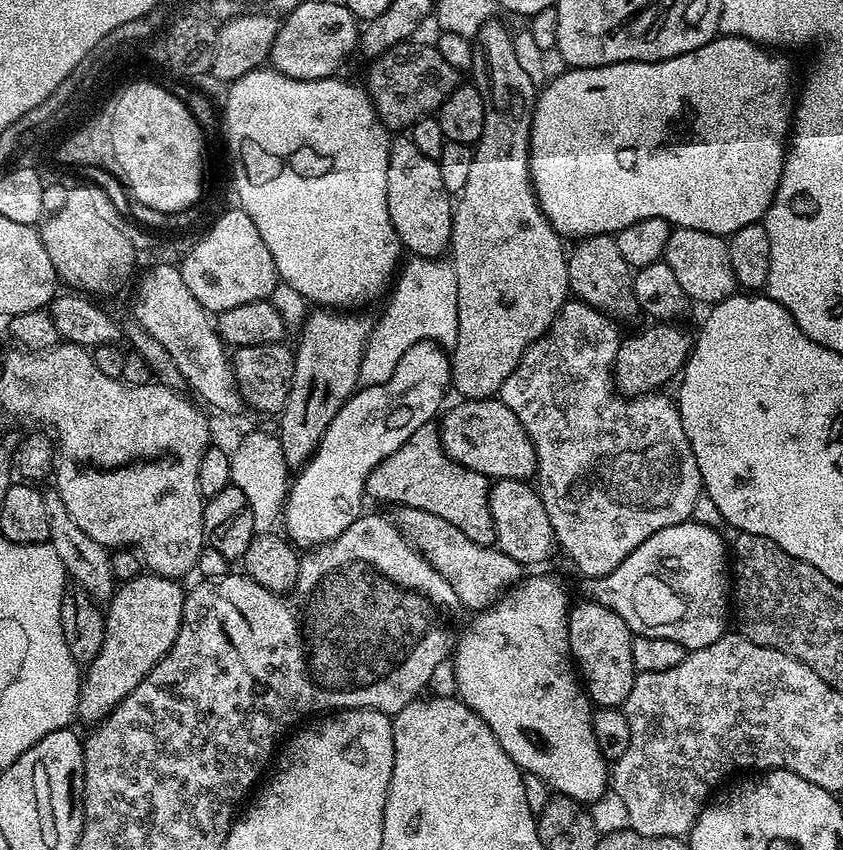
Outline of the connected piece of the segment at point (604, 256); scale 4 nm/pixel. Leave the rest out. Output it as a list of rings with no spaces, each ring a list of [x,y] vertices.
[[[615,235],[586,236],[577,239],[573,244],[576,245],[573,248],[571,245],[567,253],[568,286],[571,295],[583,304],[589,304],[591,308],[599,308],[617,321],[628,320],[632,315],[637,315],[638,305],[632,285],[634,272],[628,267],[626,258],[622,258]]]

